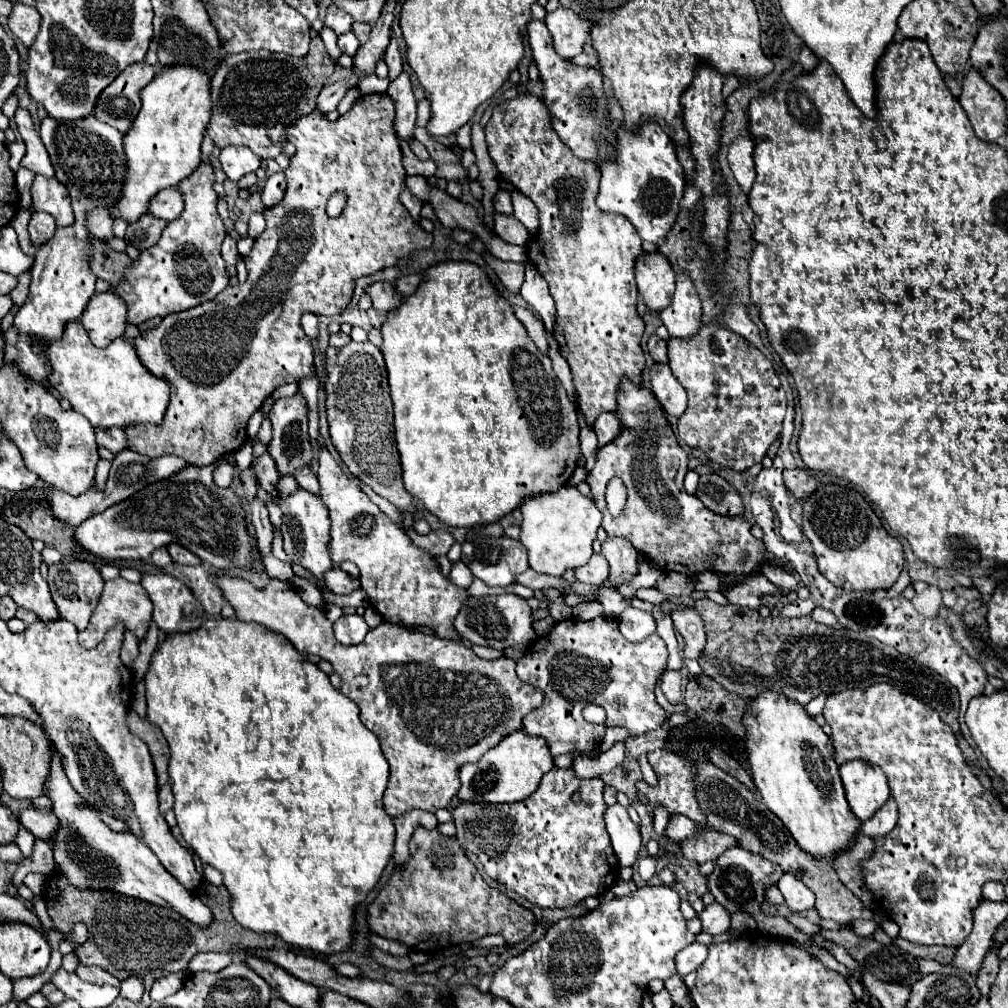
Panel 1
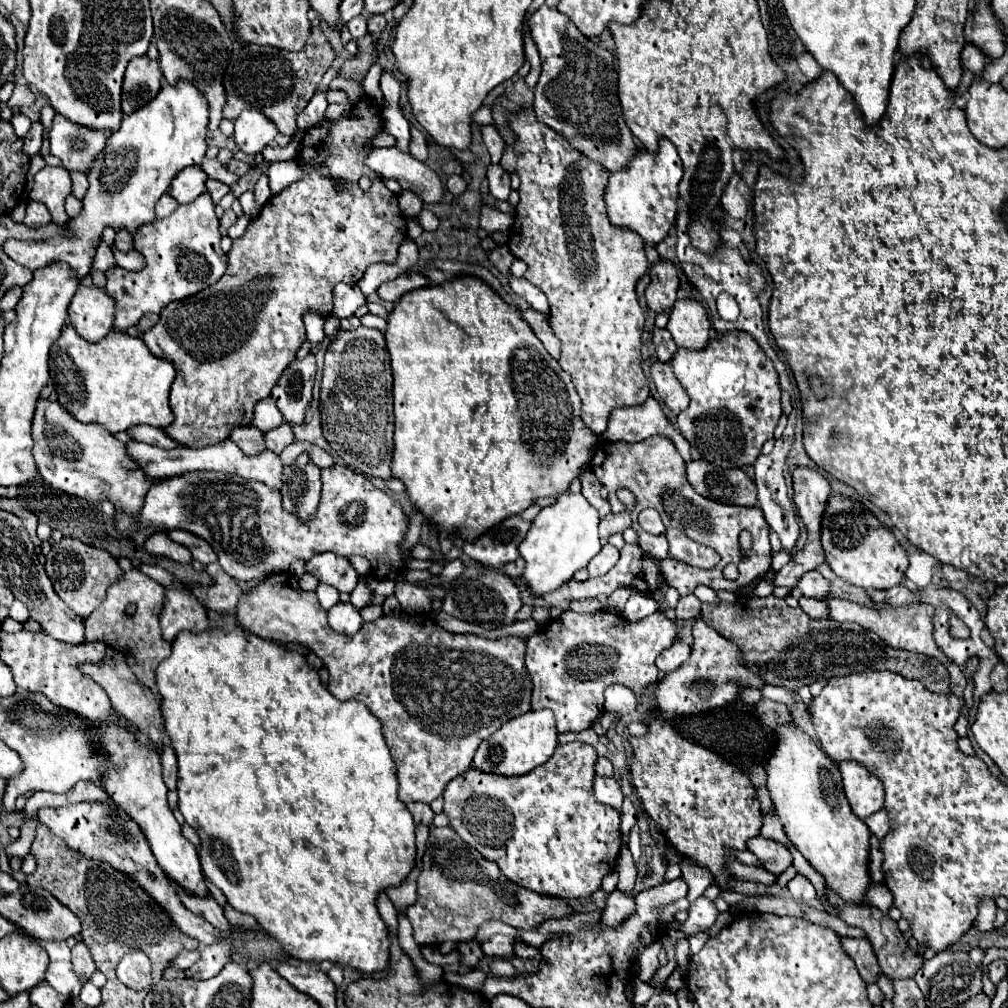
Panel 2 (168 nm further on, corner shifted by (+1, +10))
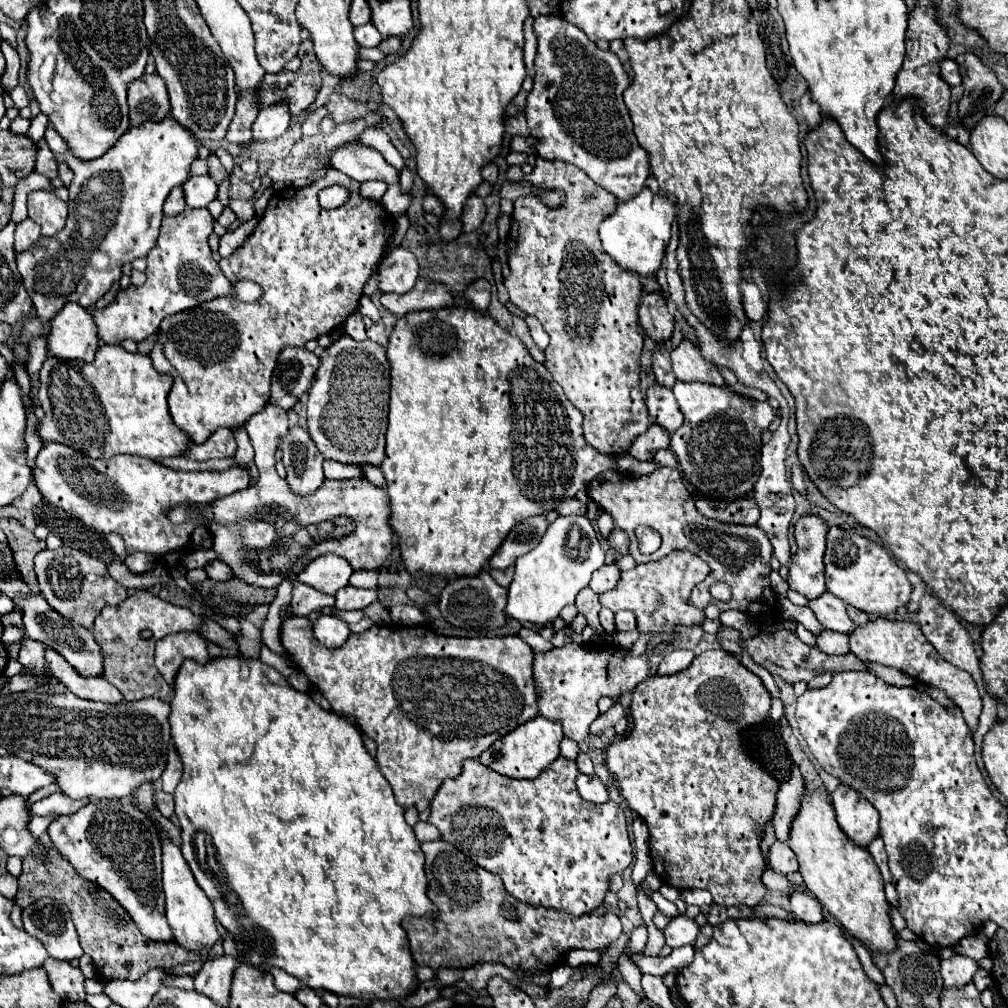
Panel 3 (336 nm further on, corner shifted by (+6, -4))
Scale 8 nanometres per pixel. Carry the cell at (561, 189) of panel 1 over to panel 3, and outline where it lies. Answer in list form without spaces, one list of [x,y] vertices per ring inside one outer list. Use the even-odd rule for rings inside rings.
[[[537,158],[531,176],[525,176],[519,166],[511,166],[507,170],[507,180],[529,180],[537,188],[563,190],[567,194],[565,204],[555,210],[541,204],[537,196],[515,200],[515,212],[507,238],[511,274],[509,278],[505,278],[505,288],[511,302],[529,316],[535,316],[543,324],[545,332],[551,336],[551,344],[545,350],[543,366],[563,388],[571,404],[583,412],[585,440],[601,454],[627,454],[629,444],[639,434],[645,434],[651,422],[647,418],[645,400],[639,392],[639,356],[643,348],[643,330],[637,322],[637,306],[643,288],[639,276],[633,276],[633,272],[623,272],[615,264],[615,260],[607,252],[603,252],[597,234],[601,220],[605,220],[605,216],[609,216],[609,212],[617,208],[617,198],[595,184],[585,172],[581,172],[581,168],[565,164],[563,160],[559,162]]]

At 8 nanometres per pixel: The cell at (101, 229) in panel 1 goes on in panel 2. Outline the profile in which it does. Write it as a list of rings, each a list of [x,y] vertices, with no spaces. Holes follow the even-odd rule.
[[[70,172],[70,178],[72,178],[72,196],[76,196],[78,200],[82,200],[84,194],[86,194],[86,190],[88,190],[86,174],[82,174],[82,172]]]

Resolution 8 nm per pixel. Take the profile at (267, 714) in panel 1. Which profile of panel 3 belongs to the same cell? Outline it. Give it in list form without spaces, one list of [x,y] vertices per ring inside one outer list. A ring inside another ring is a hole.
[[[225,656],[207,664],[185,660],[173,688],[171,700],[171,732],[177,752],[183,760],[183,778],[175,790],[175,814],[181,822],[183,856],[203,892],[215,908],[217,922],[231,934],[237,950],[243,952],[243,962],[251,966],[275,966],[299,978],[311,990],[327,990],[337,996],[353,996],[361,1000],[405,1000],[419,988],[415,960],[409,948],[407,932],[401,922],[405,916],[437,918],[433,902],[427,896],[425,854],[413,834],[413,828],[403,818],[403,808],[397,804],[389,782],[377,768],[377,762],[367,754],[361,734],[345,718],[323,710],[307,694],[293,690],[287,680],[261,660],[243,656]]]

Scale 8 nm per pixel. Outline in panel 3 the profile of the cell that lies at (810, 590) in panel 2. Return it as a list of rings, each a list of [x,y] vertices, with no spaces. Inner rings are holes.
[[[825,592],[817,600],[811,600],[809,602],[809,608],[815,612],[817,620],[827,630],[835,630],[835,632],[841,632],[841,634],[849,634],[849,632],[853,632],[857,628],[857,624],[847,616],[845,604],[837,596],[833,596],[829,592]]]

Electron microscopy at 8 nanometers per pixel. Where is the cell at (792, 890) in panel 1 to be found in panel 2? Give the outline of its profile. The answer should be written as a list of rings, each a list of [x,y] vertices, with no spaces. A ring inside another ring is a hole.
[[[796,874],[788,882],[788,890],[790,890],[790,894],[792,894],[794,900],[800,900],[800,902],[812,902],[812,900],[816,900],[816,890],[814,890],[812,882],[808,878],[804,878],[802,874]]]

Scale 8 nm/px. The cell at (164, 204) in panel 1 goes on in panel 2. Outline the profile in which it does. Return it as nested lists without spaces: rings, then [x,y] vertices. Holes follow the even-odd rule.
[[[188,166],[186,170],[180,170],[180,172],[174,176],[168,194],[170,194],[178,204],[192,202],[198,194],[202,194],[202,192],[206,190],[204,180],[206,180],[206,174],[204,174],[204,170],[202,170],[200,166]]]

